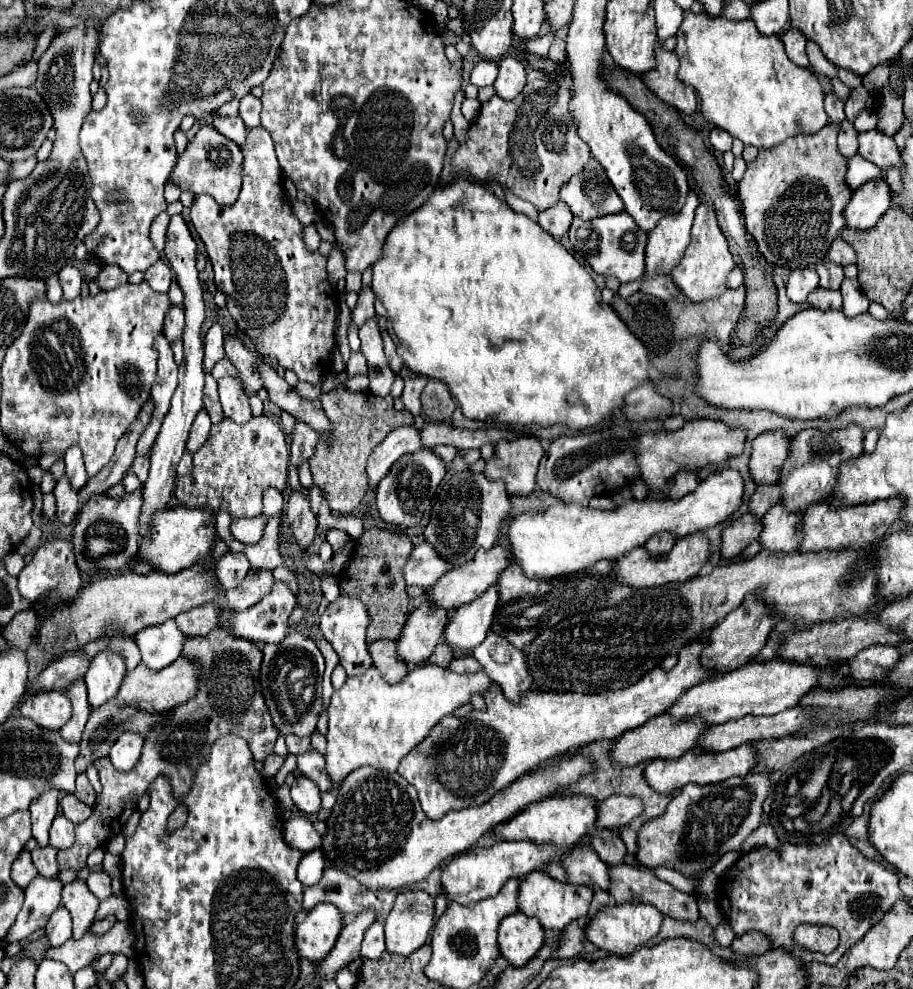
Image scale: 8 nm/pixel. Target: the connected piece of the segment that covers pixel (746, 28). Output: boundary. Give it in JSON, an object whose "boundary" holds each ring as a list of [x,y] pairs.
{"boundary":[[[687,11],[677,33],[675,53],[681,61],[679,79],[697,89],[705,119],[715,127],[731,133],[733,137],[741,139],[745,145],[753,145],[757,149],[771,149],[799,133],[817,133],[827,123],[827,113],[823,111],[823,89],[813,71],[795,65],[787,57],[781,39],[777,35],[761,35],[751,19],[711,19],[705,13],[695,15]]]}

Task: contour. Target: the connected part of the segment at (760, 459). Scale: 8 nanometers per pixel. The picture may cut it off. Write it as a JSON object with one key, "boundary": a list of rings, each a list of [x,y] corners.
{"boundary":[[[783,429],[767,431],[753,441],[749,467],[757,485],[771,485],[779,481],[783,461],[789,457],[789,449],[791,437],[783,433]]]}

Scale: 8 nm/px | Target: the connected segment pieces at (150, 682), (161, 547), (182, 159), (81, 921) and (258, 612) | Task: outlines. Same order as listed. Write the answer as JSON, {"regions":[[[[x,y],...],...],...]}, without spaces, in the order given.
{"regions":[[[[179,657],[177,661],[173,661],[171,665],[167,665],[165,669],[159,669],[159,671],[151,671],[147,669],[145,665],[137,665],[131,673],[125,675],[123,679],[123,685],[117,693],[117,703],[119,705],[139,705],[139,709],[147,709],[149,713],[159,713],[159,711],[167,711],[167,709],[173,709],[177,705],[183,705],[187,703],[191,697],[197,695],[197,689],[199,689],[199,669],[201,665],[185,659],[185,657]]],[[[177,505],[153,517],[151,533],[147,535],[147,541],[141,543],[141,551],[135,559],[147,559],[153,561],[153,567],[157,569],[163,569],[167,573],[177,573],[201,561],[211,551],[215,541],[217,541],[217,531],[211,509],[205,507],[191,509],[185,505]]],[[[203,125],[197,135],[189,141],[187,149],[179,155],[177,159],[177,165],[173,167],[171,175],[169,175],[169,181],[179,185],[183,191],[191,191],[193,195],[201,195],[201,193],[207,193],[211,195],[217,203],[221,205],[231,205],[237,201],[237,195],[241,191],[241,171],[243,171],[243,153],[241,153],[241,147],[237,143],[233,143],[231,139],[227,139],[225,135],[221,135],[213,125]]],[[[77,877],[75,881],[63,887],[61,905],[73,917],[73,939],[81,939],[95,919],[95,913],[99,909],[99,899],[89,891],[87,883]]],[[[277,581],[277,587],[261,603],[233,617],[233,633],[243,639],[281,643],[289,633],[289,615],[295,605],[297,595]]]]}

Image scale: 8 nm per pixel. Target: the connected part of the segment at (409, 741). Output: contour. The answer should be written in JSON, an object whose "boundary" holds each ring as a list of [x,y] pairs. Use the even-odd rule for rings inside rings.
{"boundary":[[[419,665],[415,667],[401,683],[389,685],[383,679],[383,673],[377,667],[369,667],[359,677],[347,677],[345,685],[333,691],[327,715],[329,715],[329,733],[327,733],[327,773],[339,785],[345,777],[363,767],[371,765],[385,771],[397,771],[401,757],[405,757],[413,747],[417,747],[433,729],[433,725],[443,717],[469,703],[473,695],[485,695],[493,685],[493,679],[479,669],[477,673],[453,673],[451,669],[437,665]]]}

